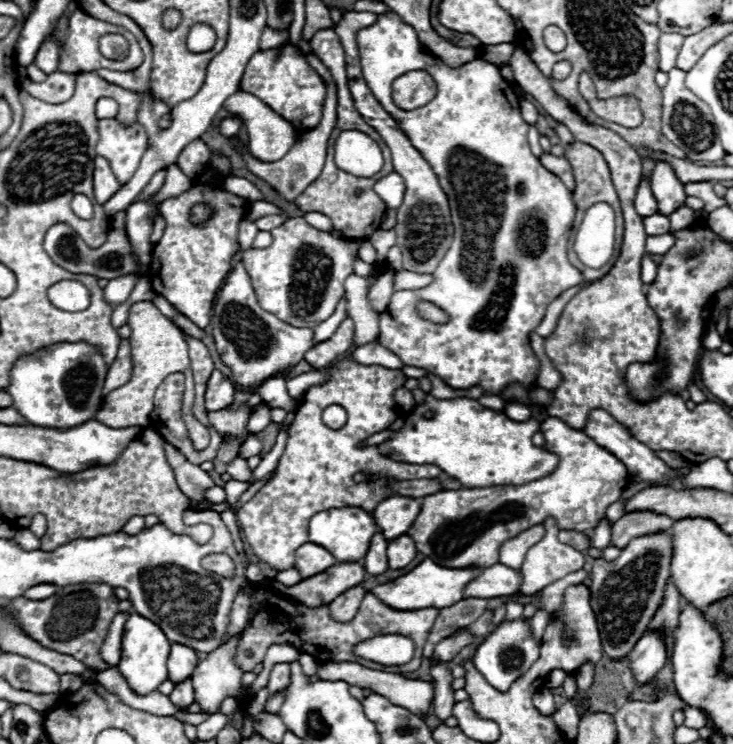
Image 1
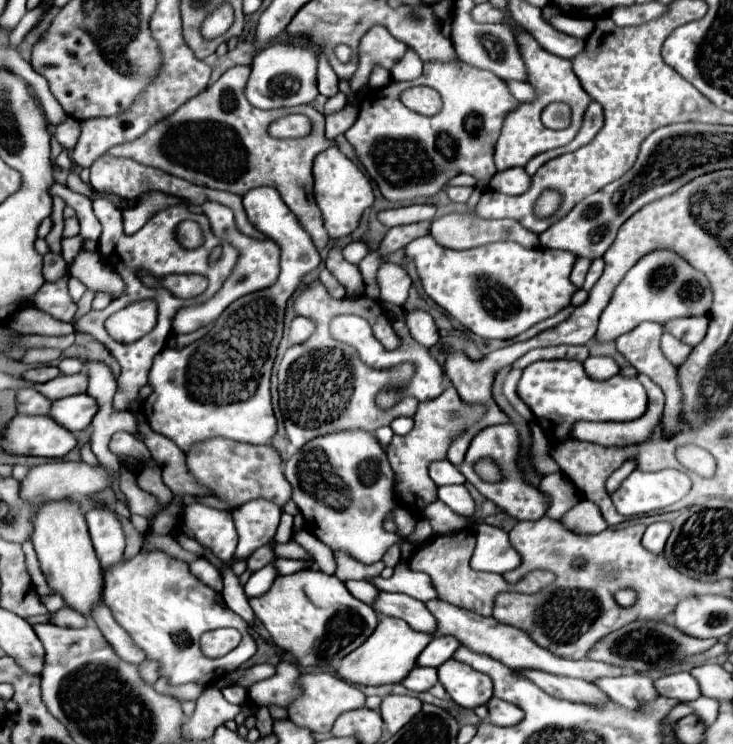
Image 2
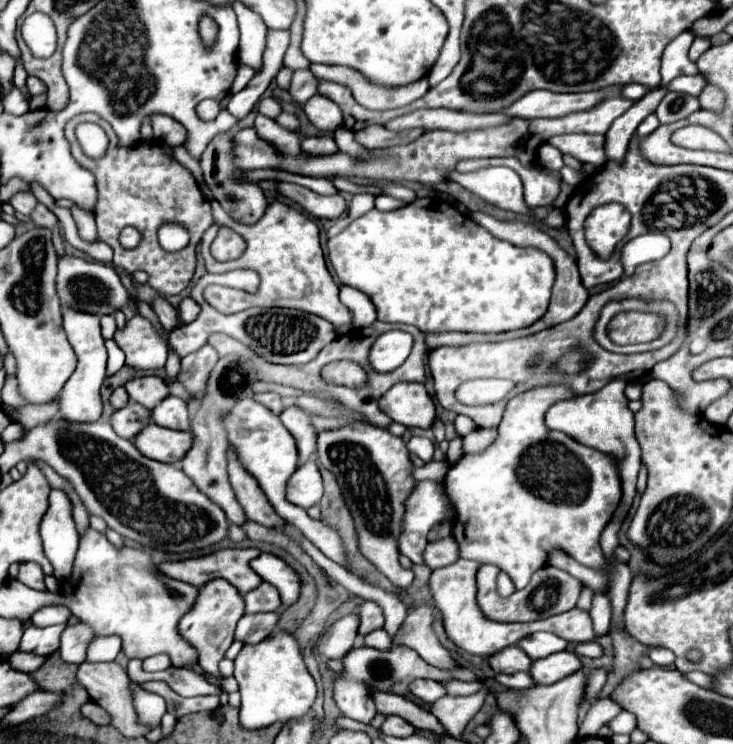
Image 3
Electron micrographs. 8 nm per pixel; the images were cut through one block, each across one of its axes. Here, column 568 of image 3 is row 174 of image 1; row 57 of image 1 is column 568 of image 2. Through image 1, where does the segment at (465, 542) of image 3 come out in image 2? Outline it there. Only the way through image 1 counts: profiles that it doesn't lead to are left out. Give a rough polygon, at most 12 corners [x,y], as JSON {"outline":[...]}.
{"outline":[[578,360],[526,366],[518,394],[550,440],[578,420],[634,420],[638,378],[594,380]]}

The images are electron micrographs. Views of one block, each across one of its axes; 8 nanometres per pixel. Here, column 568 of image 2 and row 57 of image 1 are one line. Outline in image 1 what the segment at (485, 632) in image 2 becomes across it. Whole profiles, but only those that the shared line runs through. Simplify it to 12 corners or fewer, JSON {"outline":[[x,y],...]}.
{"outline":[[660,34],[658,66],[670,72],[682,48],[682,34]]}

